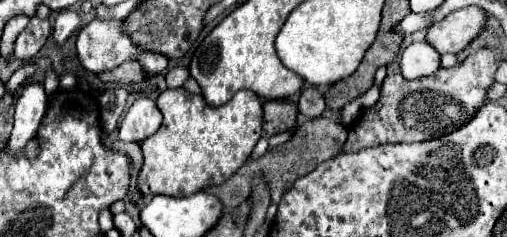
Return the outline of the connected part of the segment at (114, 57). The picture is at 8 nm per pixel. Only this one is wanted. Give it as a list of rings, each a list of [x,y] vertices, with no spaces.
[[[96,18],[96,20],[88,22],[76,36],[76,48],[78,48],[80,64],[90,72],[106,72],[106,70],[112,70],[112,68],[120,66],[122,62],[128,62],[128,60],[140,62],[140,66],[148,74],[164,72],[166,66],[168,66],[168,58],[166,56],[154,54],[154,52],[146,52],[146,50],[138,48],[132,42],[132,38],[128,38],[128,34],[124,32],[124,20],[116,20],[116,18],[110,18],[110,20]]]

